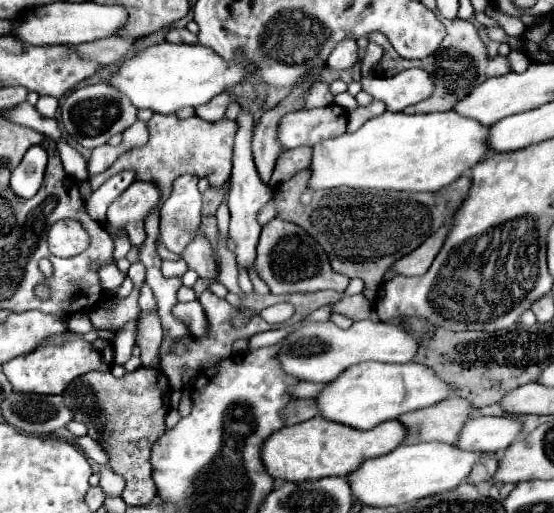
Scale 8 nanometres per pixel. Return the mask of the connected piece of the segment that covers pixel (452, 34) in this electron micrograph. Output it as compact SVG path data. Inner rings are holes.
M443 18L441 20L447 34L439 46L439 50L435 54L431 54L429 58L421 58L421 60L405 60L401 58L393 46L389 44L387 36L381 34L381 32L373 32L369 38L373 38L379 46L383 46L385 54L383 54L383 60L379 60L379 66L375 68L375 74L381 76L381 74L395 74L395 72L401 72L401 70L407 70L407 68L423 68L427 70L435 84L435 92L419 102L419 104L413 104L409 108L405 108L403 112L405 114L427 114L427 112L443 112L443 110L453 110L453 106L463 100L469 90L473 90L475 86L479 86L481 82L489 80L489 76L505 76L509 72L509 62L503 58L503 56L495 56L491 58L487 54L487 48L485 44L481 42L479 34L477 34L477 28L471 24L471 22L463 22L461 18L455 18L455 20L447 20Z

